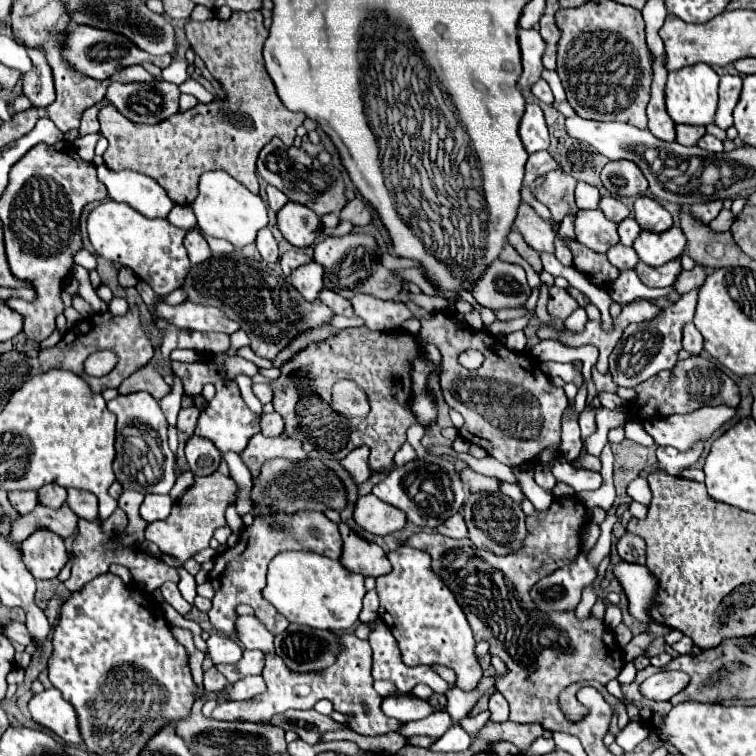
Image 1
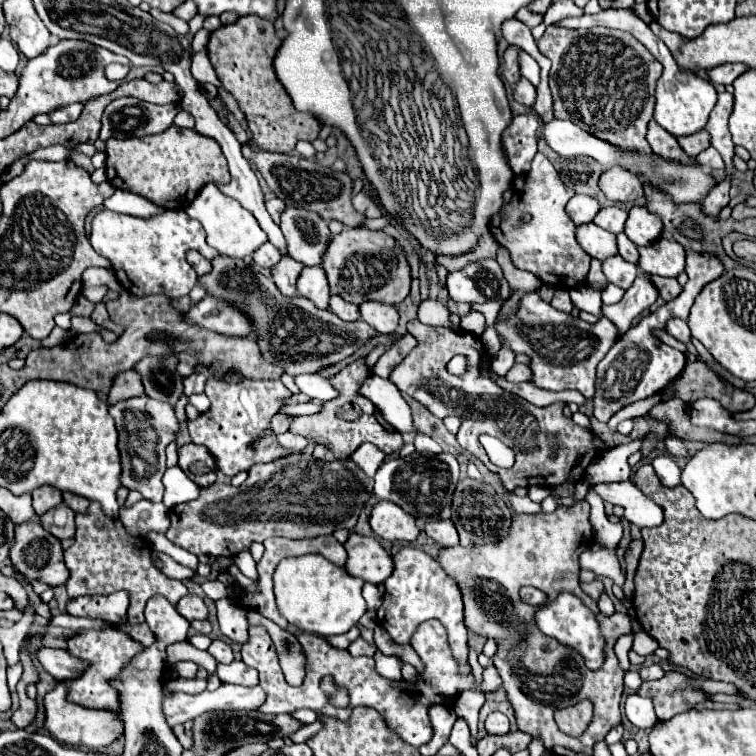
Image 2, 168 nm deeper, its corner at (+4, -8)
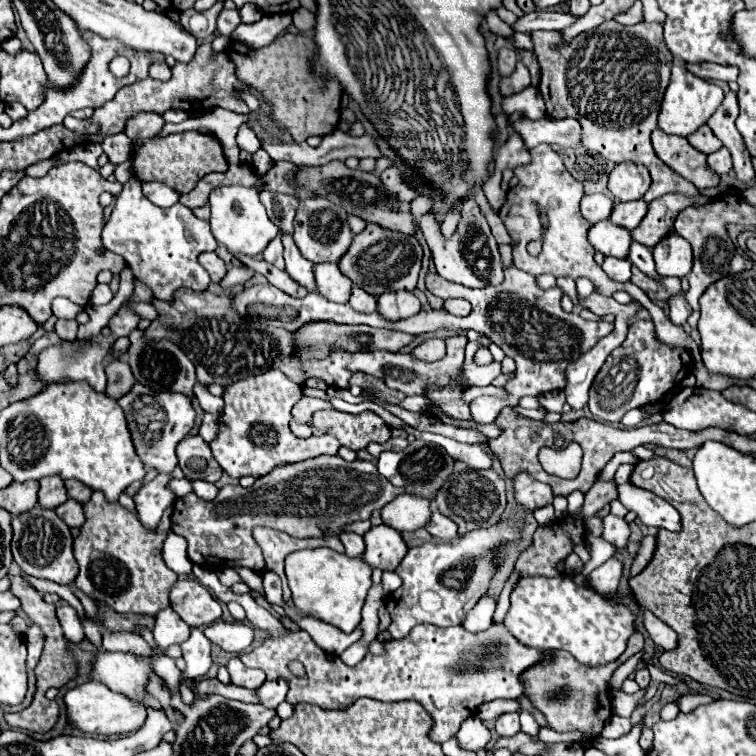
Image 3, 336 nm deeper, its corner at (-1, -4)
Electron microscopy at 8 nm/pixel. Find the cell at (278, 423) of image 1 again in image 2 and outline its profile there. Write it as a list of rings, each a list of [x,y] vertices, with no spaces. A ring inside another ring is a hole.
[[[277,413],[273,419],[271,419],[271,429],[275,431],[275,435],[281,435],[289,429],[289,415],[285,413]]]

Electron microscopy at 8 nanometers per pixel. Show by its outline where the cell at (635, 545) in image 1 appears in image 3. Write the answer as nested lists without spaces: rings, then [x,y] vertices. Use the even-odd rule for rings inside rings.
[[[644,537],[642,543],[640,543],[640,551],[638,551],[636,559],[634,559],[632,571],[630,571],[632,577],[636,577],[650,563],[650,559],[654,555],[654,549],[656,549],[656,537]]]

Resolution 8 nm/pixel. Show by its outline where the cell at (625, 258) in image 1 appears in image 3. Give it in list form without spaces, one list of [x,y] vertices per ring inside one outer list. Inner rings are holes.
[[[606,257],[604,263],[602,263],[602,269],[604,273],[614,279],[614,281],[630,281],[630,261],[624,261],[624,259],[614,259],[614,257]]]

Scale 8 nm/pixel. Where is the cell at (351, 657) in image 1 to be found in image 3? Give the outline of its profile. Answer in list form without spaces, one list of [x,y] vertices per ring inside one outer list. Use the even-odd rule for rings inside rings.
[[[194,565],[196,579],[212,591],[212,595],[224,603],[236,601],[244,607],[248,621],[258,627],[272,631],[272,637],[264,641],[262,647],[252,649],[250,653],[240,653],[240,661],[246,667],[258,667],[266,673],[266,679],[286,677],[290,683],[290,691],[286,701],[310,703],[324,709],[348,709],[356,699],[370,697],[376,701],[418,701],[434,719],[432,741],[444,743],[456,735],[460,723],[472,715],[476,715],[482,703],[494,699],[518,699],[524,695],[524,685],[520,675],[530,667],[550,661],[554,653],[546,649],[534,649],[520,643],[502,623],[492,623],[490,629],[480,633],[470,633],[456,627],[440,629],[436,625],[416,625],[408,637],[400,641],[386,641],[384,651],[380,655],[368,653],[356,667],[348,667],[340,661],[340,657],[330,655],[316,647],[312,637],[306,631],[288,633],[280,619],[270,615],[264,607],[260,607],[250,593],[236,595],[230,587],[222,585],[216,573],[208,569],[200,569]],[[300,661],[304,663],[306,675],[296,677],[290,673],[288,663]]]

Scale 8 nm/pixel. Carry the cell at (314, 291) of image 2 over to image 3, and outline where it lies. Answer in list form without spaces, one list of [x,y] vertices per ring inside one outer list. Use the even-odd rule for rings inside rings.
[[[318,263],[314,265],[314,273],[322,297],[334,303],[348,303],[352,281],[340,273],[336,263]]]

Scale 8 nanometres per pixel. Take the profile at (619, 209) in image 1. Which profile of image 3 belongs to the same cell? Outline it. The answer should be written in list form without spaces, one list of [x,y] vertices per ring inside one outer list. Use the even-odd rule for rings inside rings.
[[[634,199],[634,201],[626,201],[626,203],[616,203],[612,209],[610,221],[632,231],[634,227],[640,225],[640,221],[644,219],[646,213],[648,213],[648,203],[644,199]]]

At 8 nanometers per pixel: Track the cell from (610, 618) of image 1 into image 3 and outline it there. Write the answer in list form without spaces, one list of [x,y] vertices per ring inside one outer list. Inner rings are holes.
[[[610,557],[608,561],[604,561],[600,567],[596,567],[590,575],[588,575],[588,583],[602,593],[614,593],[618,589],[620,577],[622,577],[622,561],[618,561],[616,557]]]

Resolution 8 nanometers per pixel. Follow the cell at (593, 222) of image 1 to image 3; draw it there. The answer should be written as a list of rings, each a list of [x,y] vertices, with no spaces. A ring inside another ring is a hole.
[[[600,221],[592,225],[588,239],[596,251],[618,257],[618,259],[628,259],[628,249],[632,243],[628,229],[614,225],[612,221]]]

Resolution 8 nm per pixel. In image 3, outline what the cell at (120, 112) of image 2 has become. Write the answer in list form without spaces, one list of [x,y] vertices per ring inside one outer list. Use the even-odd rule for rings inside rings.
[[[138,113],[134,119],[128,121],[124,133],[132,141],[138,141],[138,139],[150,139],[150,137],[154,137],[162,127],[164,127],[162,115],[156,115],[156,113]]]

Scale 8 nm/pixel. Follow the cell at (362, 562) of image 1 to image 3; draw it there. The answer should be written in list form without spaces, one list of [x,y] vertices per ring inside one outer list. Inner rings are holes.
[[[388,525],[372,527],[364,535],[364,543],[366,543],[366,551],[364,551],[362,559],[370,567],[380,567],[382,571],[394,571],[396,565],[408,553],[408,547],[406,547],[402,535]]]

